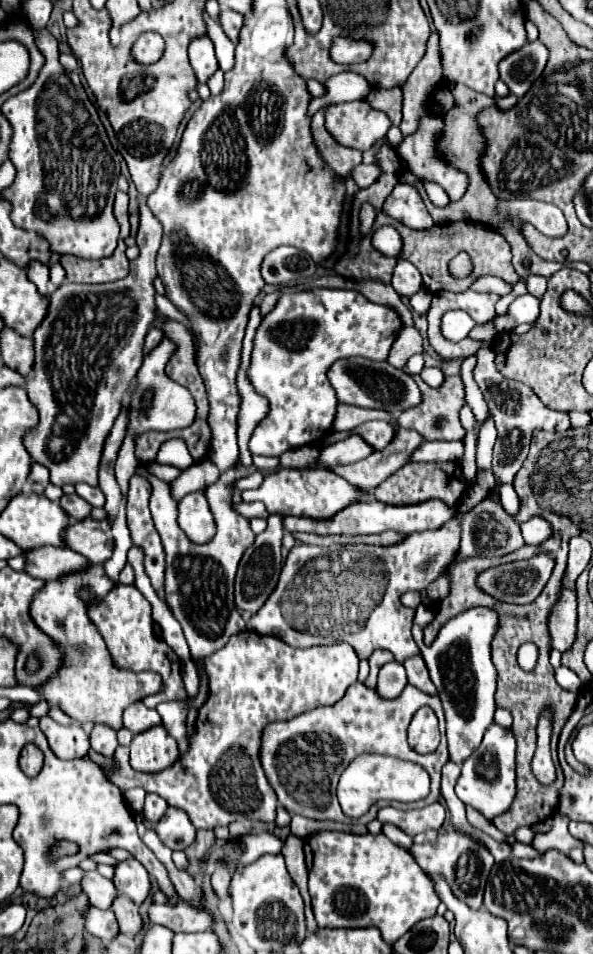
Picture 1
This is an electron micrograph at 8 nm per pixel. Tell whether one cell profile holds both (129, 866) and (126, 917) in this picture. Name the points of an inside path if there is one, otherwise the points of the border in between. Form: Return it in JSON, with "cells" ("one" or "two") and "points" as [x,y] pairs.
{"cells":"two","points":[[118,894],[126,895],[129,899],[131,899],[131,901],[133,901],[133,903],[135,903],[135,905],[139,906]]}

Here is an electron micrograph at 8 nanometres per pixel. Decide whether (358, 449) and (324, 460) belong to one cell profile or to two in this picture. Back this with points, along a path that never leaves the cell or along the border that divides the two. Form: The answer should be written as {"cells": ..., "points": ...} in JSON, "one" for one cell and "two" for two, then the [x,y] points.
{"cells":"one","points":[[341,450]]}

